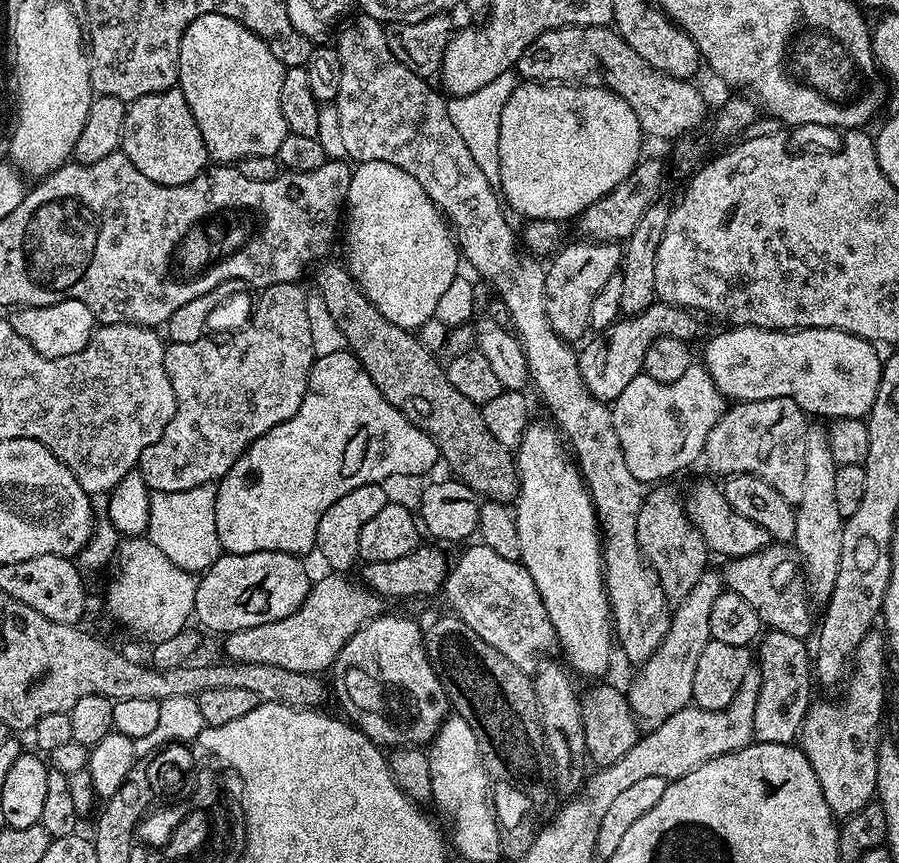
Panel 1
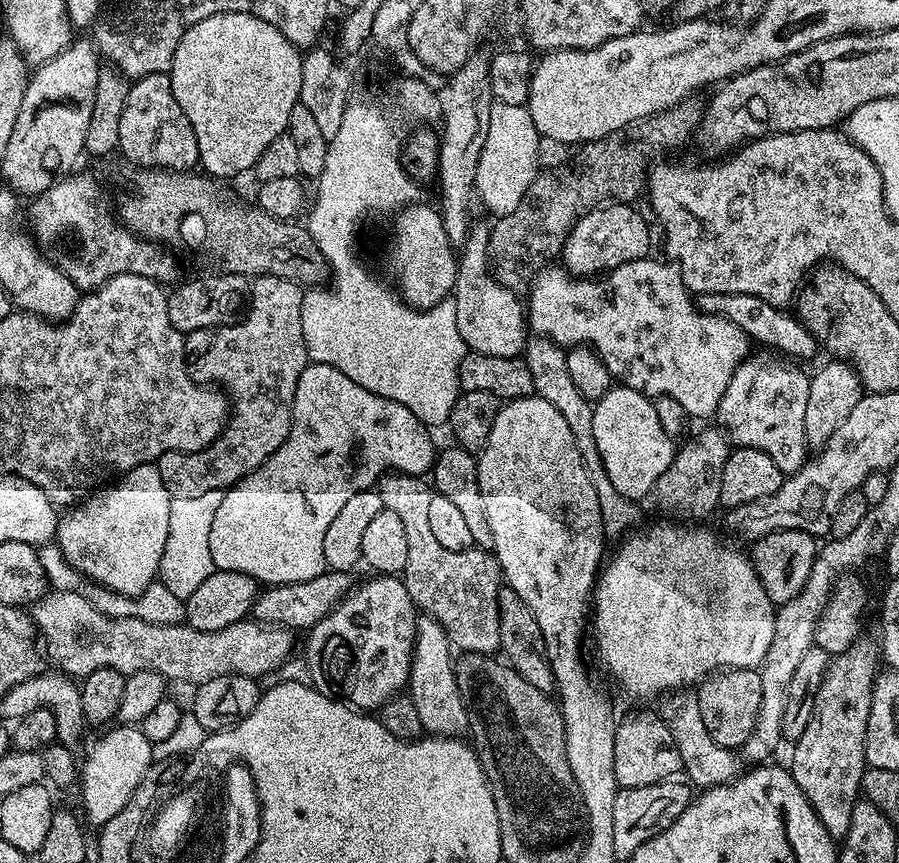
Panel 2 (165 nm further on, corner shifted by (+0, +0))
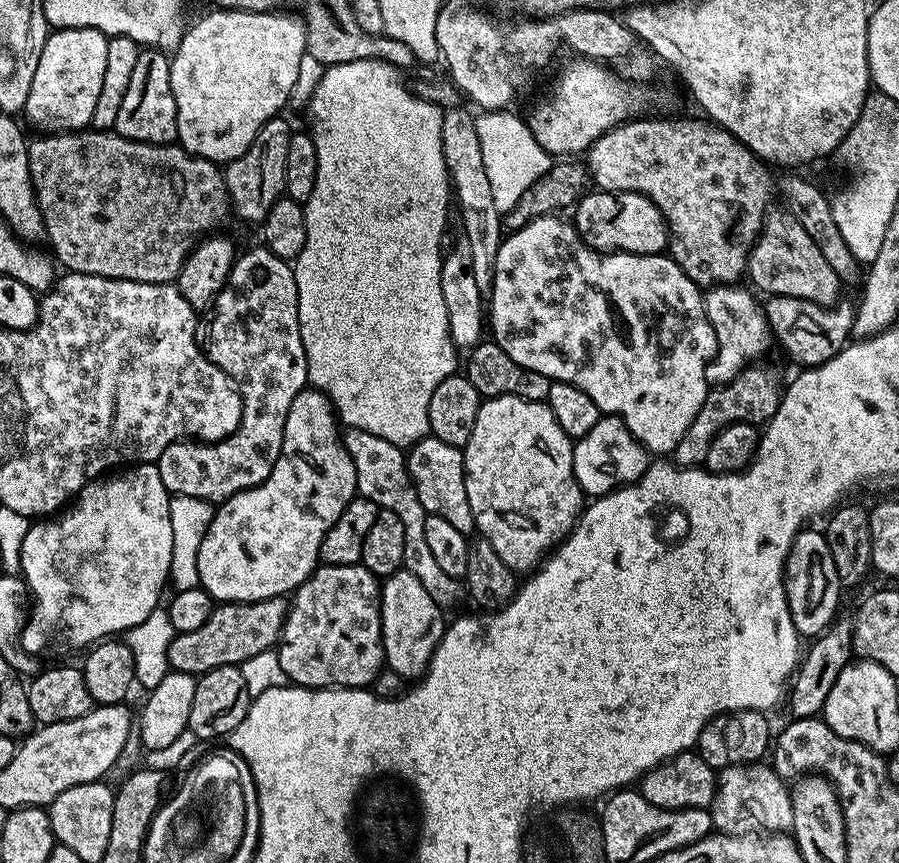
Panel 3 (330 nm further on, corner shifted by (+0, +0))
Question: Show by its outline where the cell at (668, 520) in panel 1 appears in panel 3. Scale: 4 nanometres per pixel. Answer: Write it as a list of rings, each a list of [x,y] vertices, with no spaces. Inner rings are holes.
[[[749,366],[734,377],[730,382],[718,384],[707,389],[702,410],[694,414],[694,422],[686,426],[678,446],[670,456],[681,468],[695,468],[703,465],[706,450],[710,450],[710,442],[730,424],[763,425],[778,410],[782,395],[782,384],[776,381],[772,372],[760,366]]]

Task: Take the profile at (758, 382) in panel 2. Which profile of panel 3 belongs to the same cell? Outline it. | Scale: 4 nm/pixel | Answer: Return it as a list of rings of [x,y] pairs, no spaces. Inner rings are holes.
[[[717,284],[704,292],[704,313],[714,326],[716,353],[704,367],[704,379],[709,385],[725,384],[739,372],[749,367],[773,343],[774,337],[768,326],[761,301],[756,301],[746,289],[736,284]]]

